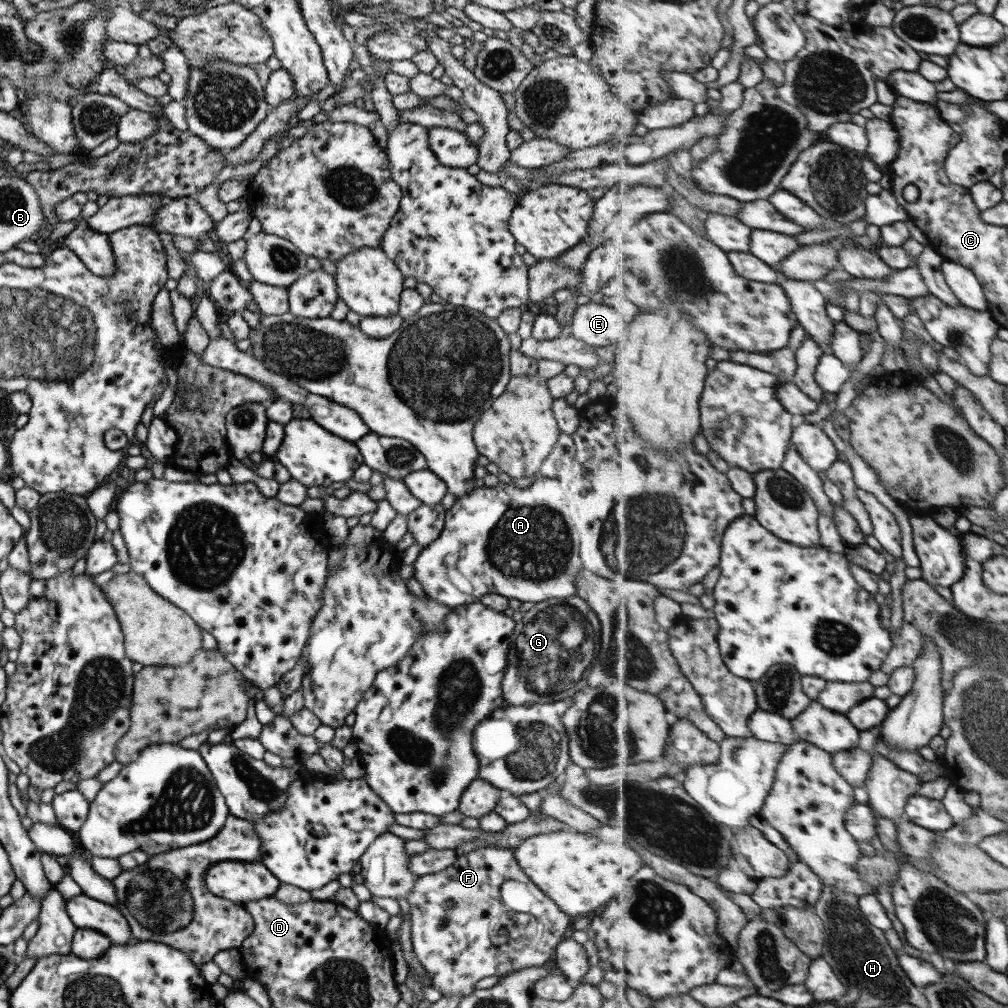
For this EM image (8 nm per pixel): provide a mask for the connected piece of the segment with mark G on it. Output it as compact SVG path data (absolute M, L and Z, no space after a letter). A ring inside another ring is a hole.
M573 595L533 603L514 624L513 634L501 685L505 705L557 702L585 688L581 674L593 663L600 645L600 622L585 601Z

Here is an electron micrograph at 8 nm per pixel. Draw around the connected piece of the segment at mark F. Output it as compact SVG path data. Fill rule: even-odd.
M493 846L471 847L470 850L467 850L463 855L457 856L455 862L453 862L449 868L440 870L435 874L426 874L425 876L418 877L413 885L412 891L409 892L406 901L409 905L410 912L410 941L413 954L415 954L415 958L417 958L419 964L421 964L423 970L425 970L427 978L431 980L431 986L439 990L443 998L447 998L447 995L461 995L462 997L465 997L465 995L471 994L471 991L474 991L473 984L475 984L477 980L487 978L487 976L501 977L508 972L519 969L545 966L545 964L549 962L549 954L551 954L549 948L555 948L555 946L563 940L563 932L565 932L567 926L569 926L569 917L564 912L561 912L561 910L557 908L557 905L527 878L527 875L517 864L512 851L506 848L497 848ZM505 912L525 912L525 914L531 914L531 922L525 922L525 932L529 932L529 934L525 934L525 938L513 938L511 942L503 942L503 946L499 948L499 946L493 946L493 942L489 940L489 928L493 928L495 922L503 920L501 916L503 916Z

